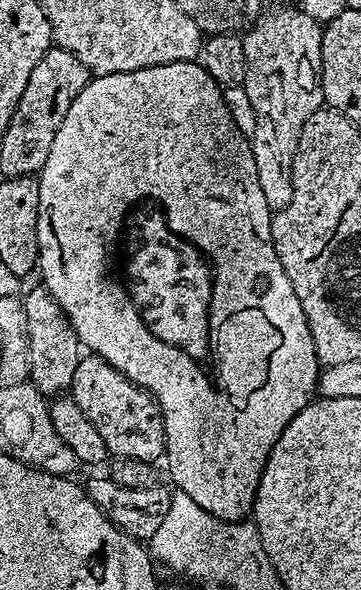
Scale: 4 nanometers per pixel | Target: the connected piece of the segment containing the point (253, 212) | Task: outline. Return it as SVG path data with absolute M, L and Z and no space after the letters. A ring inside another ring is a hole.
M180 61L179 63L167 63L166 65L157 65L153 69L136 69L130 73L115 73L115 131L117 131L117 159L111 159L113 155L113 73L102 73L94 76L90 79L86 85L79 91L79 95L75 95L75 99L71 103L69 108L69 116L65 117L59 123L59 127L55 131L55 139L51 143L51 151L47 151L47 159L41 167L39 176L36 178L37 186L39 187L39 211L37 212L37 227L67 227L69 221L79 213L79 211L101 211L101 219L97 217L97 225L101 225L99 229L95 229L95 233L103 233L105 235L55 235L51 237L43 247L37 247L37 264L36 268L41 269L41 277L45 280L45 285L48 292L51 294L53 300L59 303L59 307L67 315L67 319L71 323L71 327L77 333L77 340L81 342L82 346L90 354L104 357L105 361L125 374L125 347L147 347L149 353L153 355L159 355L163 359L171 359L171 353L157 353L157 341L163 341L161 345L167 345L167 331L163 331L163 337L161 337L161 331L159 331L159 323L157 321L141 321L139 323L139 317L181 317L181 345L187 347L187 351L191 355L199 353L199 359L209 359L209 377L205 377L205 369L183 369L183 377L181 379L173 379L173 385L171 387L157 387L155 390L155 373L167 363L167 361L161 361L143 381L138 381L136 385L140 389L144 389L146 393L150 394L157 406L161 409L161 417L165 421L165 451L164 456L169 457L169 473L173 476L173 481L177 484L176 488L180 492L191 495L191 499L195 499L195 503L199 503L199 507L203 507L203 511L207 511L220 518L221 521L240 521L244 522L246 518L250 516L253 507L253 497L257 493L257 480L261 477L261 466L264 465L266 457L269 455L270 449L272 449L274 443L277 442L277 438L280 437L281 432L287 427L287 423L291 418L296 415L299 411L303 411L303 407L307 407L310 401L314 400L315 390L319 385L319 362L317 359L317 348L315 347L315 339L311 333L311 327L307 321L307 315L301 303L299 301L299 295L295 291L295 287L291 285L291 279L287 277L287 271L283 271L283 263L279 263L279 255L275 251L273 246L273 236L271 235L271 223L273 222L273 213L270 212L269 204L267 199L263 199L263 187L259 187L259 171L252 165L253 163L253 151L250 142L244 137L241 132L235 127L235 123L231 119L231 115L227 111L227 103L225 102L224 92L219 91L217 80L211 76L207 70L200 65L197 61ZM217 149L225 149L221 155L225 158L226 165L213 165L217 161ZM121 261L133 261L137 267L129 269L125 267L125 277L105 277L105 263L121 263Z

